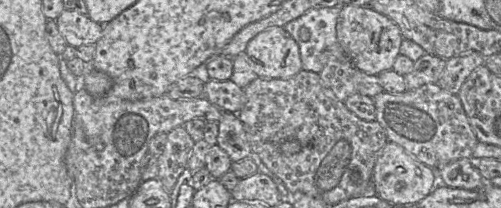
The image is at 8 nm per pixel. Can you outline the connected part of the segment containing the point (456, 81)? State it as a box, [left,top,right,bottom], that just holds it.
[436,52,485,95]

